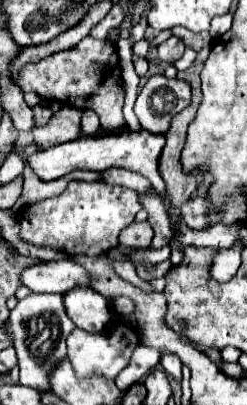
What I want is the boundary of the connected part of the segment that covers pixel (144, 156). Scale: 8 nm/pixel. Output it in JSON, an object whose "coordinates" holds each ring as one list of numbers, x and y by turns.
{"coordinates":[[125,128,119,134,109,134,109,136,87,136,87,138,77,138,71,142,63,142,63,144,55,144,51,148,47,148,41,154,31,154,29,156,29,166,33,168,33,172,41,178,41,180,55,180,61,178,73,170,107,170,107,168,127,168,127,170,135,170,139,174,143,174,151,186,157,190,157,194,161,194,165,202,165,206,169,215,174,216,175,210,166,198,166,188,161,180,161,176,157,174,157,160,161,154,161,148,165,146,165,136,163,134,151,134,149,130,129,130]]}

